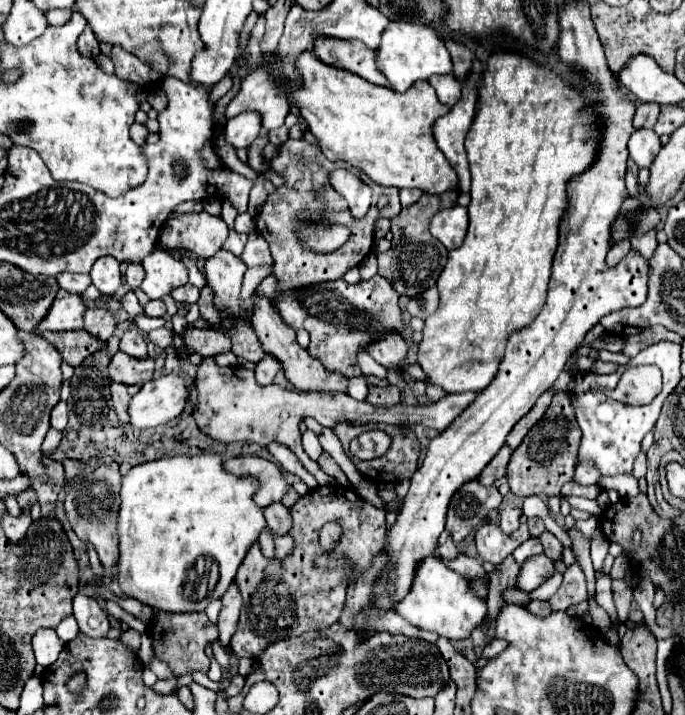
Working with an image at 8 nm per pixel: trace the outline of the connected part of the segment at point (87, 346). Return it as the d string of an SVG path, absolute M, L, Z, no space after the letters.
M65 331L65 333L43 333L43 339L47 339L51 345L57 347L63 361L77 367L81 365L91 353L103 347L103 343L95 337L91 337L87 331Z

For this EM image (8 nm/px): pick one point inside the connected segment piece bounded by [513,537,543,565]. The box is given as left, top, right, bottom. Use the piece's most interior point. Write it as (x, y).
(531, 547)

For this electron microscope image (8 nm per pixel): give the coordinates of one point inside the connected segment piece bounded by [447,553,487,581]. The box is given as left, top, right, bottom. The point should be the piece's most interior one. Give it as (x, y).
(468, 567)

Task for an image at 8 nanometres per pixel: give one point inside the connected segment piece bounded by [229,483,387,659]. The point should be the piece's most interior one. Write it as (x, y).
(305, 592)

